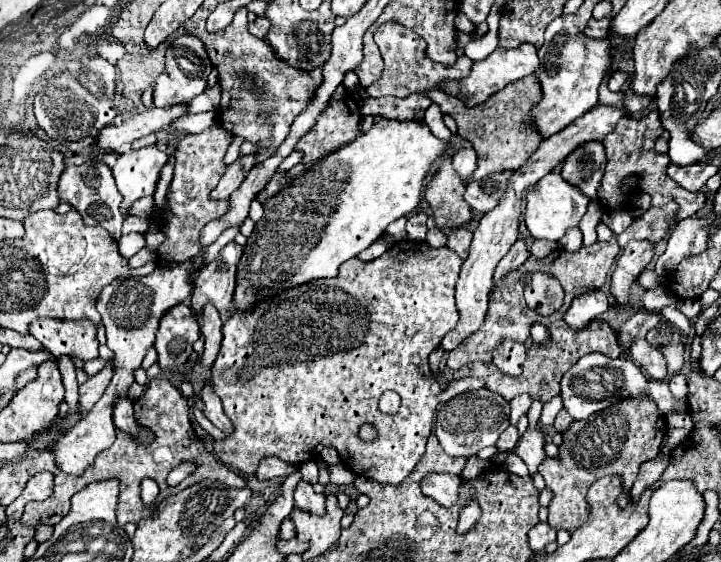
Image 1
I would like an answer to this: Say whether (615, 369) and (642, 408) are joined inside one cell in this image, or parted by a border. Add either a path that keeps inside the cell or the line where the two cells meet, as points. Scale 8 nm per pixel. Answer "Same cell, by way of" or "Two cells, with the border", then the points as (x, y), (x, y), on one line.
Two cells, with the border (583, 419), (601, 412), (611, 405), (616, 405), (616, 402), (623, 399), (639, 398), (642, 396), (652, 399), (661, 410), (661, 413), (666, 416)

